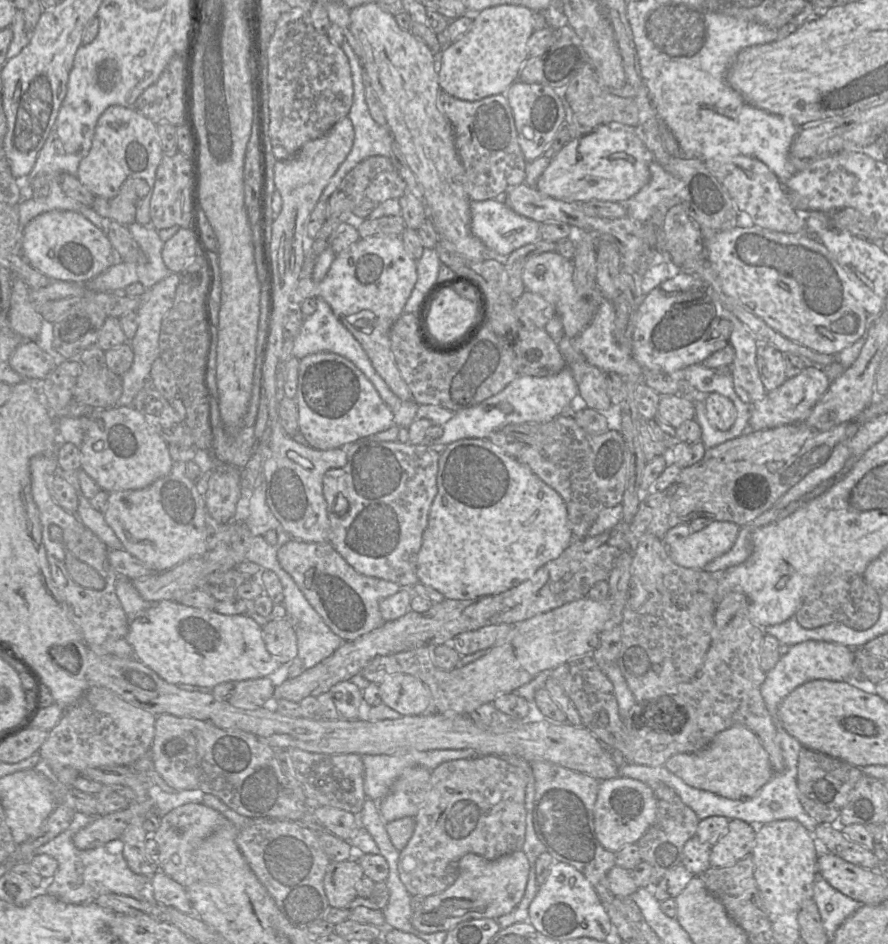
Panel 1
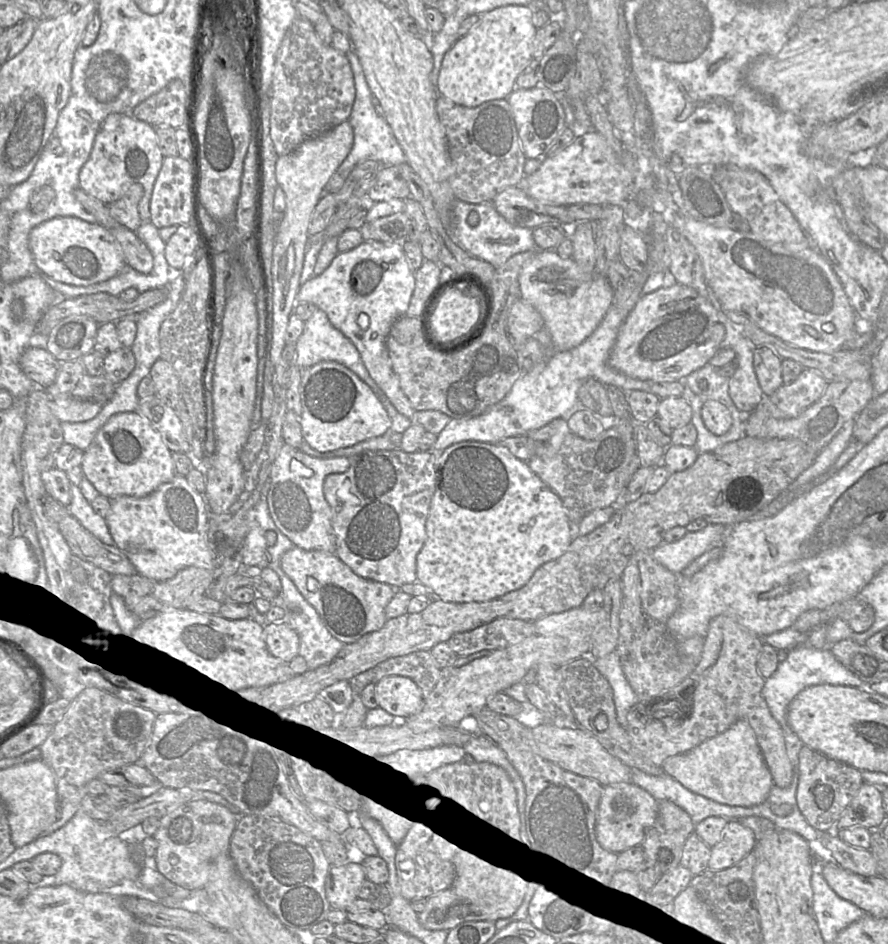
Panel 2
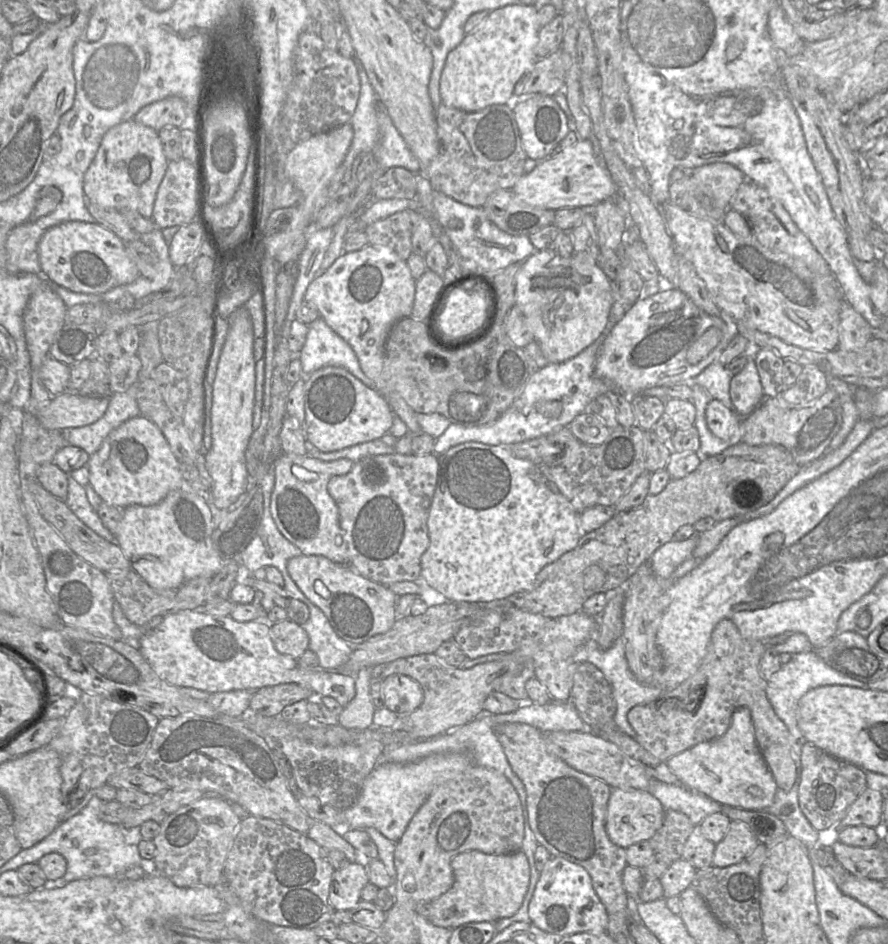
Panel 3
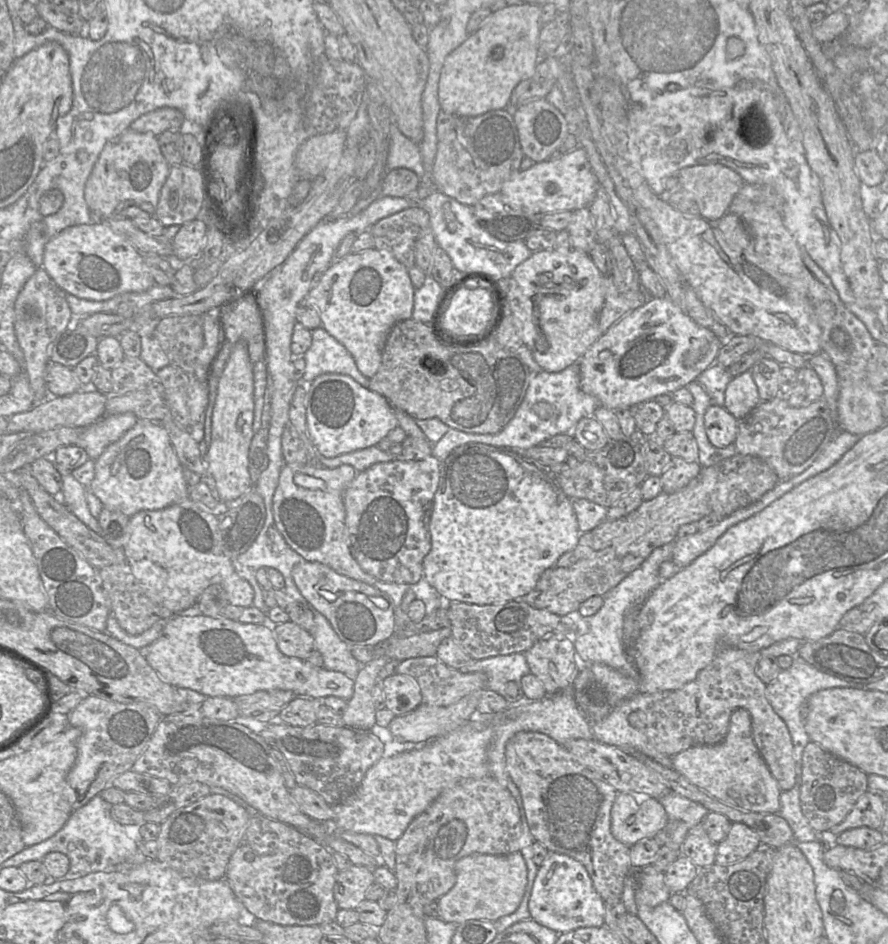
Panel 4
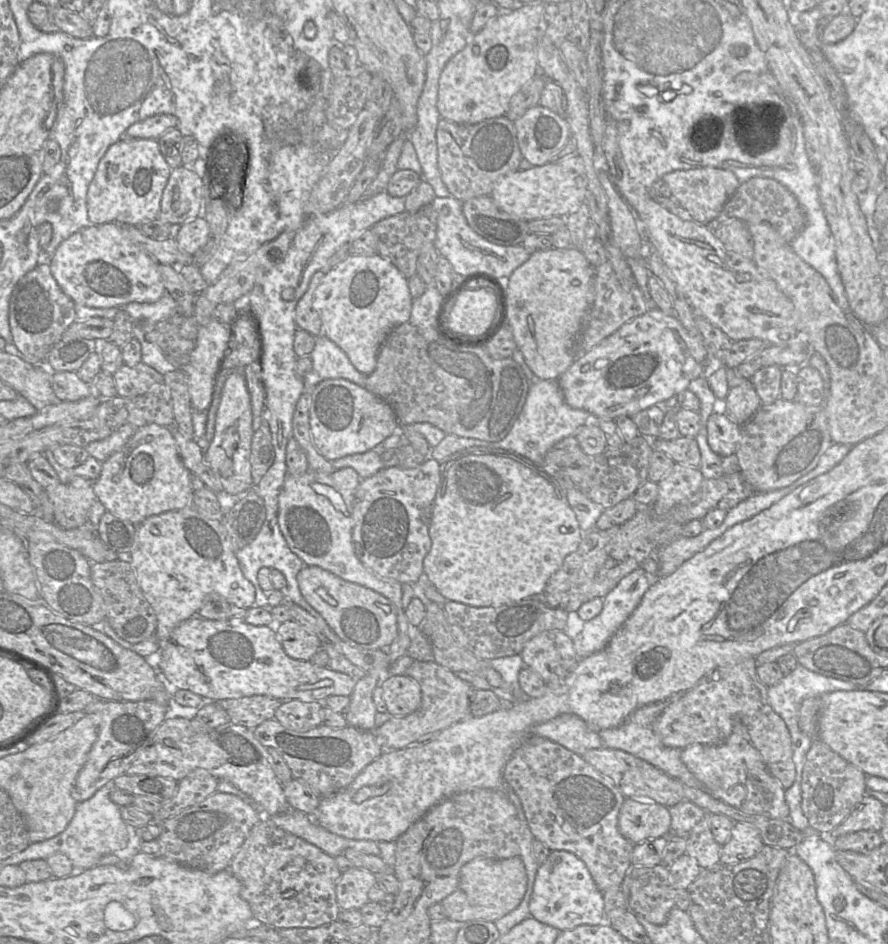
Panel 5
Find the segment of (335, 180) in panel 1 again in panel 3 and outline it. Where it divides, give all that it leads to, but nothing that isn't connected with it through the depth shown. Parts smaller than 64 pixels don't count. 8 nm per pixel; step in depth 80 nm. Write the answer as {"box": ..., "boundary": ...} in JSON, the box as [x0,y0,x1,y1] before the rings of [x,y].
{"box":[342,56,421,185],"boundary":[[[354,56],[359,79],[360,93],[355,112],[349,121],[353,127],[353,139],[347,155],[342,163],[346,168],[343,176],[343,185],[346,185],[350,179],[351,168],[356,157],[361,153],[371,153],[374,156],[378,166],[382,169],[392,167],[402,167],[410,172],[421,173],[421,166],[418,159],[412,154],[406,142],[395,128],[390,116],[386,110],[377,103],[377,96],[369,82],[368,76],[360,60]]]}

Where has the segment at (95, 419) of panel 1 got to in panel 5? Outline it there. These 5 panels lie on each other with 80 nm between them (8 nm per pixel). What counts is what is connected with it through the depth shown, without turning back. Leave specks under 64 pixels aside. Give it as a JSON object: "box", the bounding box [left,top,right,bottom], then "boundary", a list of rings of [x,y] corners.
{"box":[94,427,192,525],"boundary":[[[138,427],[123,448],[102,463],[94,492],[107,511],[134,525],[153,515],[192,506],[191,472],[183,464],[171,427]]]}

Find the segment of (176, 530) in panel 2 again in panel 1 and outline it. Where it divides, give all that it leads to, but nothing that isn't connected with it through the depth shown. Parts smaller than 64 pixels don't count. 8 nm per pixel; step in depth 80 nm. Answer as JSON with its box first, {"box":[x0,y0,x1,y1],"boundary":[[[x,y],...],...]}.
{"box":[104,462,206,572],"boundary":[[[187,462],[173,463],[171,472],[149,486],[137,490],[109,492],[108,506],[104,513],[107,524],[123,544],[123,549],[142,561],[154,572],[164,572],[177,564],[206,553],[206,506],[204,497],[187,476]]]}

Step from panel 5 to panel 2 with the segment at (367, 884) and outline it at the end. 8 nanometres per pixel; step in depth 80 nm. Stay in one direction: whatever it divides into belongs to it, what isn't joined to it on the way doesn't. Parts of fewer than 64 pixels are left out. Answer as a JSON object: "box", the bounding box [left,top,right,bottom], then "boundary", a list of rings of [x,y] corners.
{"box":[325,862,366,910],"boundary":[[[357,862],[331,866],[325,880],[325,894],[331,909],[345,910],[358,897],[366,879],[364,869]]]}

